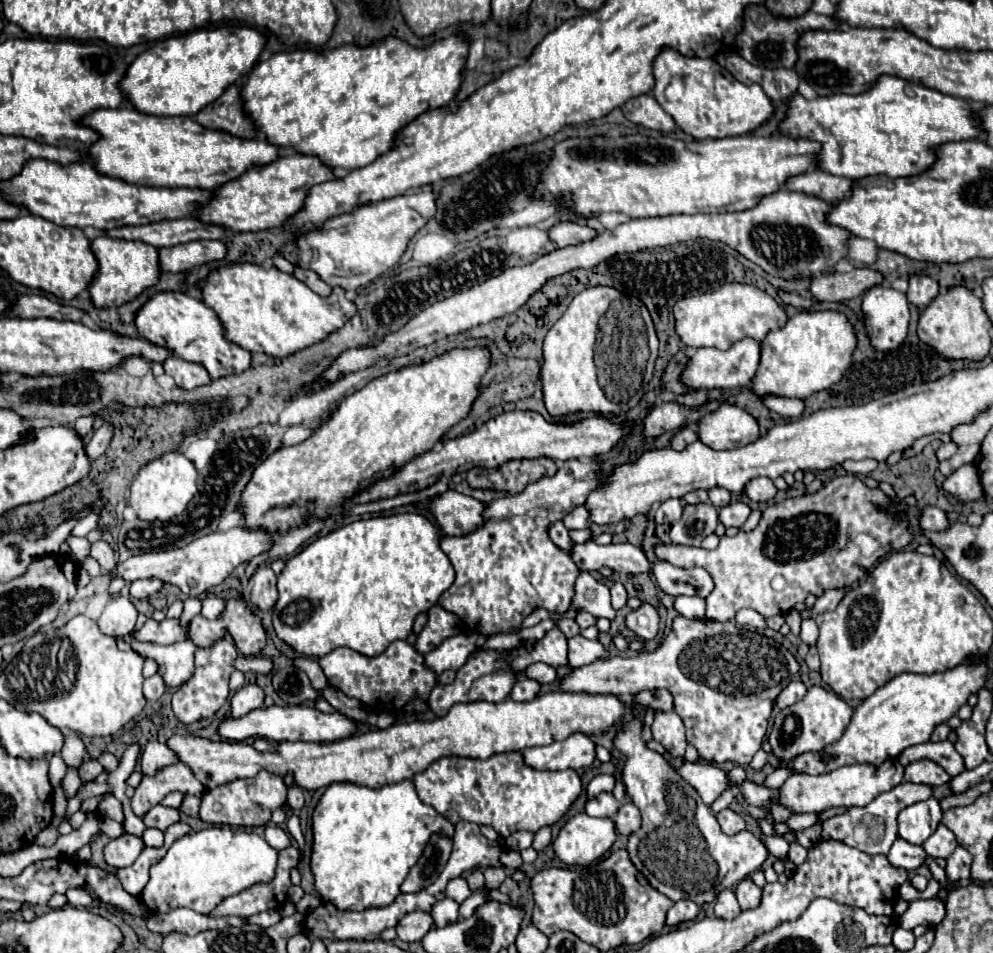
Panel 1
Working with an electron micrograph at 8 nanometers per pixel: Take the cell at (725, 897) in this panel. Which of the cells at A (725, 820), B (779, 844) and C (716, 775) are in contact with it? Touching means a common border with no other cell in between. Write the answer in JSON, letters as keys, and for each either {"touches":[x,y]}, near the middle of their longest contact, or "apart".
{"A":"apart","B":"apart","C":"apart"}

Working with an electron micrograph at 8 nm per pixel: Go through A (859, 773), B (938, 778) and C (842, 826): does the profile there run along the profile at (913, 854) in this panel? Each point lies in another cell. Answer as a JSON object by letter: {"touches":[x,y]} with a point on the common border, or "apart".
{"A":"apart","B":"apart","C":{"touches":[891,845]}}

